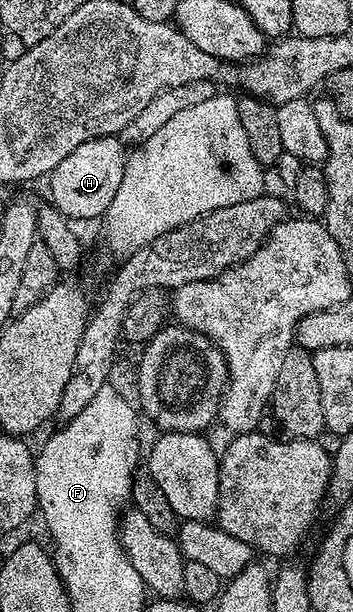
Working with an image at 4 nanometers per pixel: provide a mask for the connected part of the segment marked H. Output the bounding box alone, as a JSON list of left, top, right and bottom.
[49,136,127,222]

